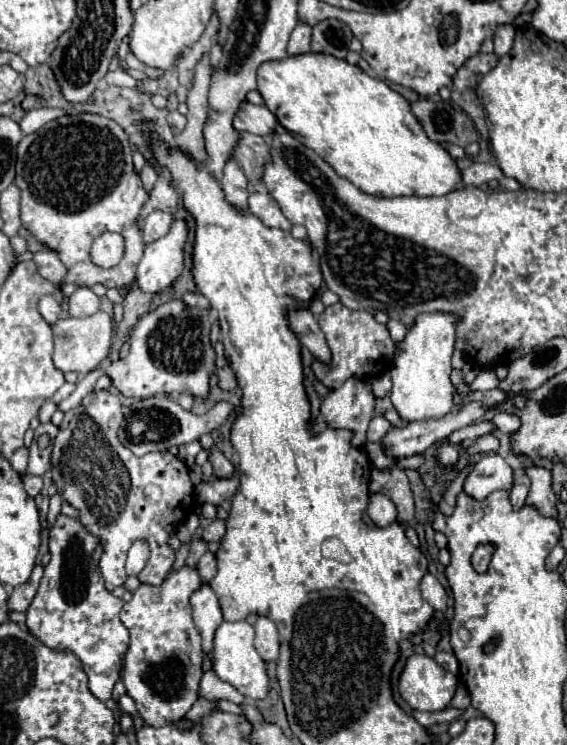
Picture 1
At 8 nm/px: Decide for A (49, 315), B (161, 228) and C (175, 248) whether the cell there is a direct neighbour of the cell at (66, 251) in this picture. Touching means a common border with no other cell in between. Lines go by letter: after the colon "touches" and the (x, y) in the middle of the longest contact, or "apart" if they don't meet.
A: apart
B: touches (142, 235)
C: touches (137, 263)

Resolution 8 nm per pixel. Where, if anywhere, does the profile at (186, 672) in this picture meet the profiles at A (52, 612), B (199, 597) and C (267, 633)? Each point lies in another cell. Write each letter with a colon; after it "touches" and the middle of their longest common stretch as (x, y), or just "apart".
A: touches (128, 641)
B: touches (196, 627)
C: apart

